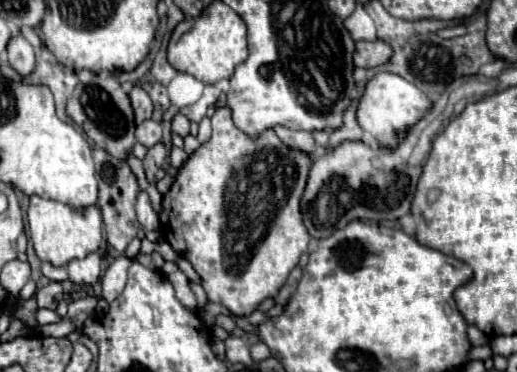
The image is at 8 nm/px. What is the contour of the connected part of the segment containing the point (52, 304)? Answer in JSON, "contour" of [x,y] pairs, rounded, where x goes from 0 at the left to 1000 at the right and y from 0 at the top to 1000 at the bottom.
{"contour":[[[99,755],[95,766],[79,772],[79,777],[68,788],[68,804],[72,804],[72,820],[75,820],[75,825],[106,831],[106,825],[114,820],[114,809],[122,804],[122,772],[118,772],[118,761]]]}

